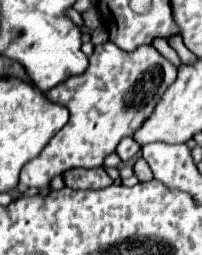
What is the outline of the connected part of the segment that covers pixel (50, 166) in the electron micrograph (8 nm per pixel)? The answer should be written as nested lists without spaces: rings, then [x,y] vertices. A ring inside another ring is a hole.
[[[111,42],[95,46],[93,54],[89,56],[89,68],[83,76],[73,76],[47,92],[53,102],[67,107],[69,122],[51,138],[37,158],[23,166],[17,192],[23,194],[27,188],[47,192],[47,184],[53,176],[59,176],[71,168],[103,166],[105,156],[115,152],[117,144],[125,136],[133,136],[135,130],[143,126],[153,112],[157,98],[163,96],[175,78],[177,68],[153,46],[139,46],[133,52],[123,52]]]

